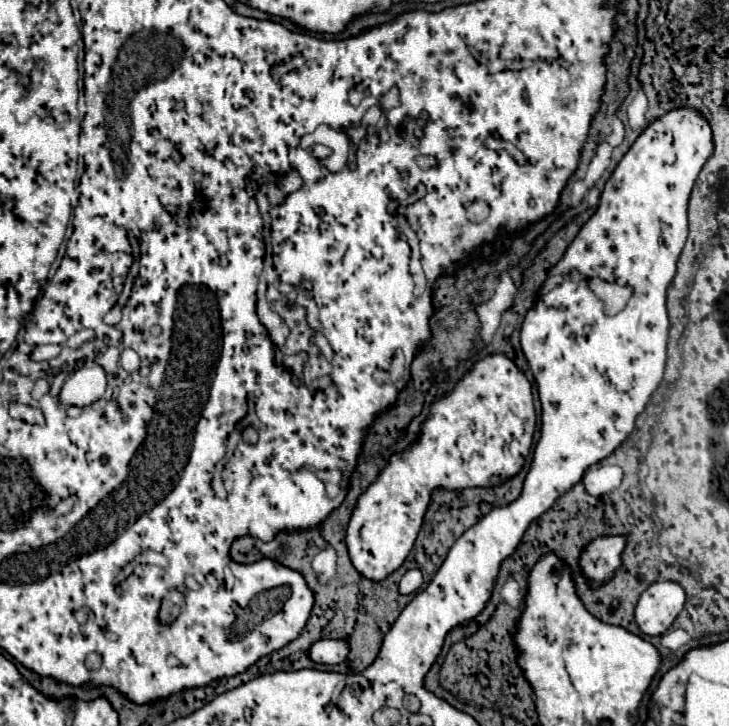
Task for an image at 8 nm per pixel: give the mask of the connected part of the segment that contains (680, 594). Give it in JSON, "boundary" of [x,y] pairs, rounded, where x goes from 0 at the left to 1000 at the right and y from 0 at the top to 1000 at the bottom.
{"boundary":[[[898,802],[877,824],[871,837],[871,854],[882,873],[907,876],[926,857],[937,840],[940,815],[926,802]]]}

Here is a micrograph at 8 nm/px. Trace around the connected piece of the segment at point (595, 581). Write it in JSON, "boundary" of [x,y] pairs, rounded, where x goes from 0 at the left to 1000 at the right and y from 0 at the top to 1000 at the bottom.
{"boundary":[[[841,736],[822,738],[800,755],[794,766],[794,780],[808,810],[824,810],[844,793],[844,788],[855,780],[852,766],[860,747],[863,736]]]}

